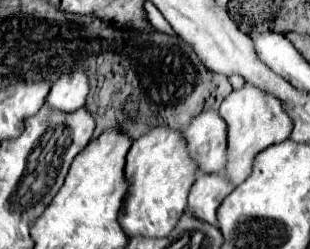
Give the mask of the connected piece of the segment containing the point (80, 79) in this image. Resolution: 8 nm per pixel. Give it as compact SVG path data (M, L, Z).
M76 70L68 76L60 76L60 80L52 84L46 104L54 112L70 114L84 106L86 96L88 96L88 78L84 76L84 72Z

